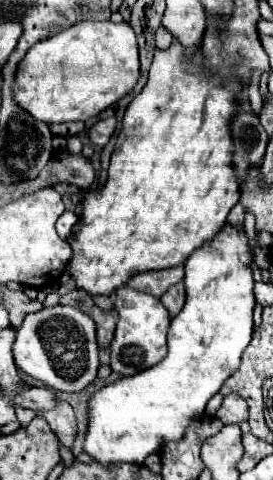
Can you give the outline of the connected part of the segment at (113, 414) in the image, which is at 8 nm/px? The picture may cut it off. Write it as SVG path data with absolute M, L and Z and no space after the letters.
M225 224L223 230L213 238L213 242L209 240L209 242L203 244L203 248L193 250L193 254L191 254L191 256L187 258L187 262L185 262L187 302L185 302L183 310L181 310L177 316L171 318L171 326L169 326L169 332L167 332L167 342L169 342L169 352L167 352L167 356L165 356L159 364L155 364L155 366L151 366L151 368L147 368L147 370L135 374L135 376L121 378L121 380L117 380L117 382L113 382L113 384L105 386L105 388L101 388L99 392L93 394L93 398L89 400L89 428L87 428L87 436L85 436L85 452L87 452L87 454L91 454L91 456L93 456L97 462L101 462L101 464L119 464L119 462L143 464L143 460L145 460L149 454L153 454L155 450L159 450L163 444L173 442L173 440L179 440L179 438L185 434L187 426L197 418L197 414L203 414L203 412L205 412L205 406L207 406L209 398L211 398L215 392L219 392L221 386L223 386L223 382L239 368L239 364L241 364L241 354L245 352L245 348L247 348L249 342L251 342L251 334L253 334L253 308L255 308L255 296L253 296L253 284L255 284L255 280L253 280L251 262L253 262L253 256L251 256L249 238L247 238L247 234L245 234L245 228L239 228L239 226L233 226L233 224Z

